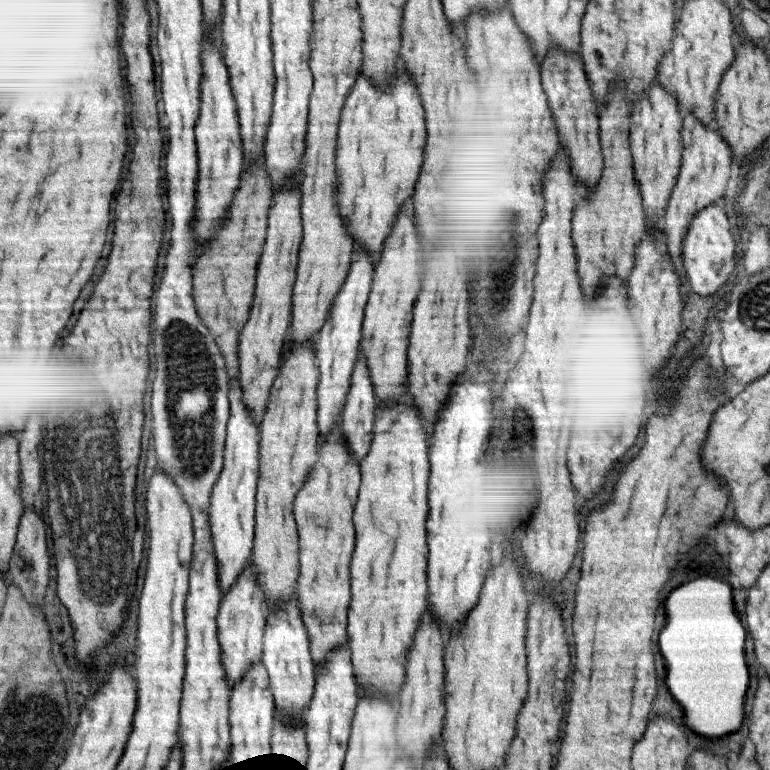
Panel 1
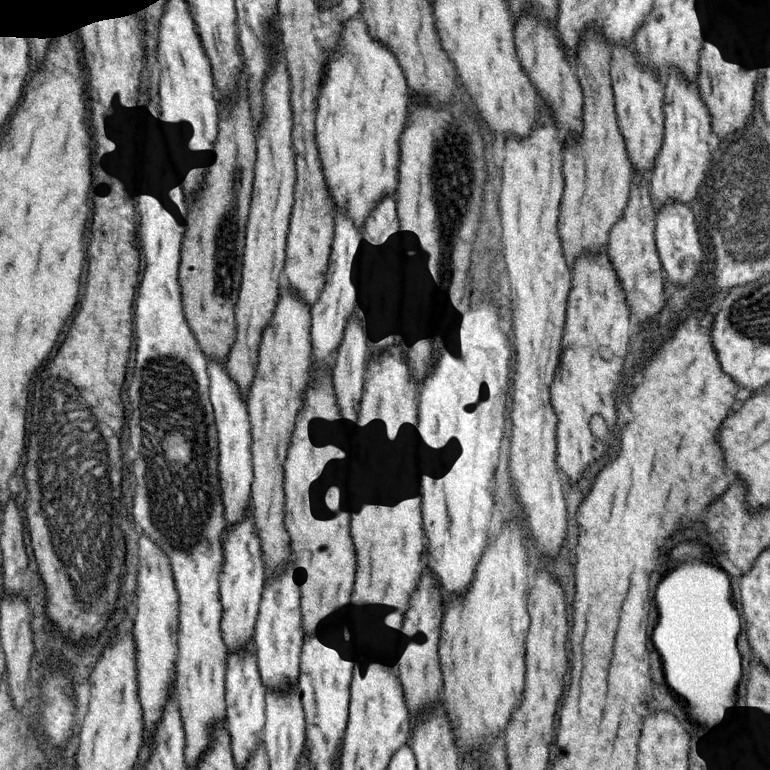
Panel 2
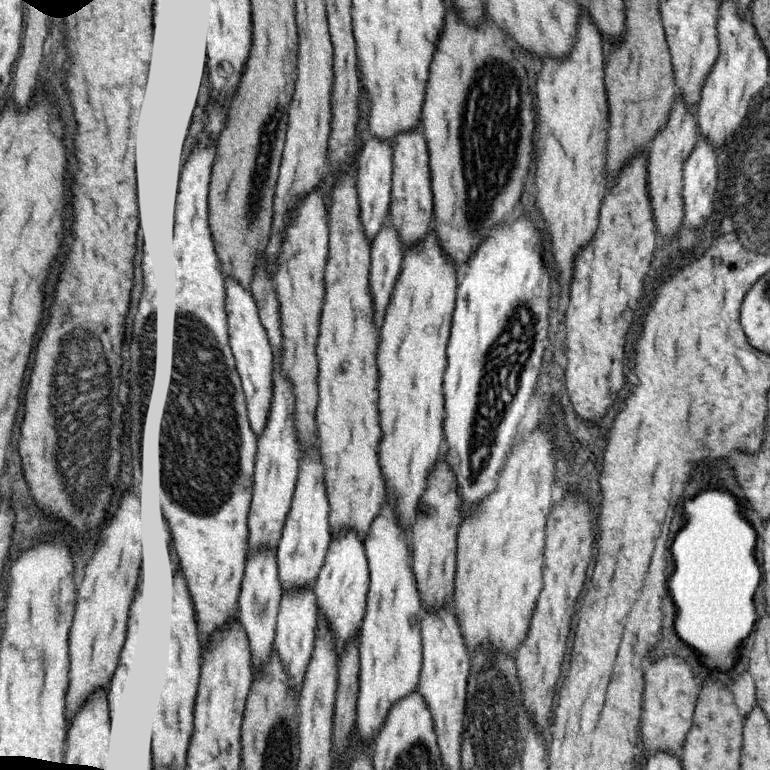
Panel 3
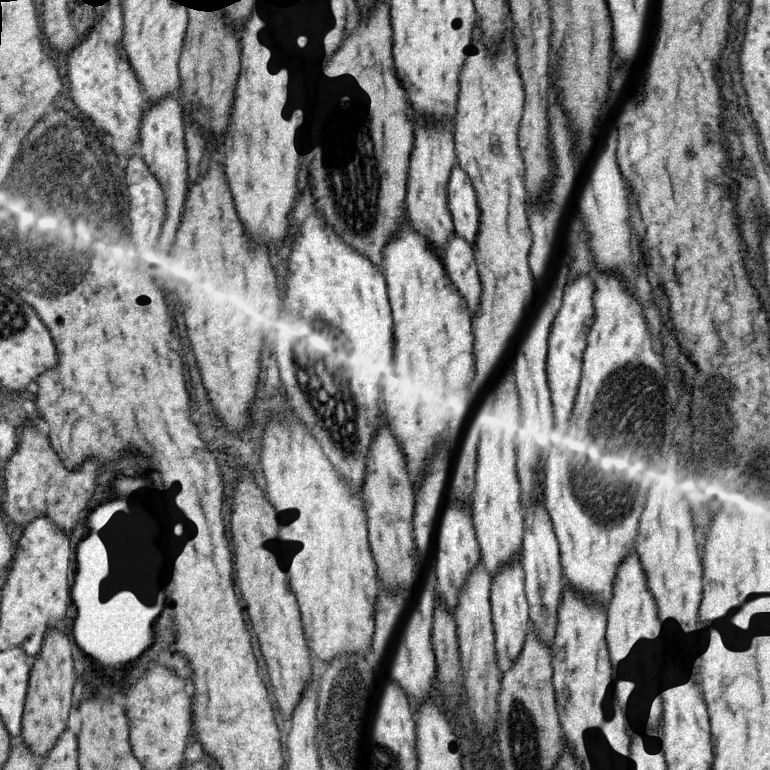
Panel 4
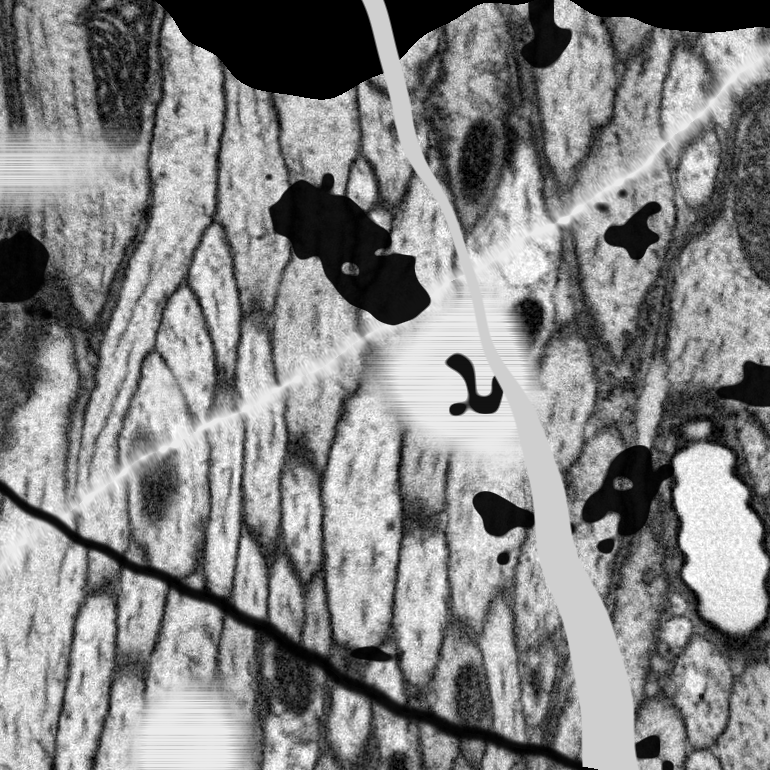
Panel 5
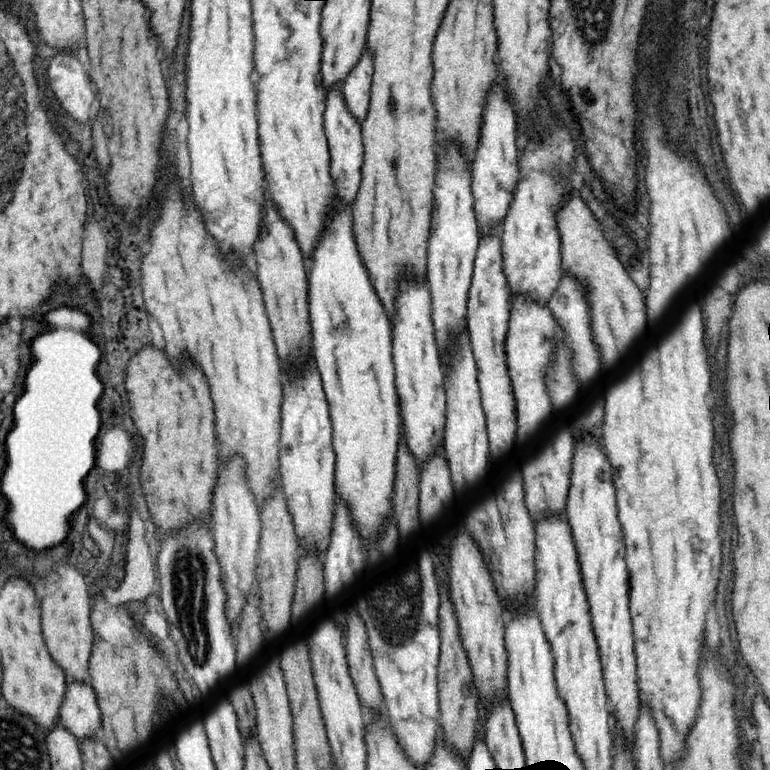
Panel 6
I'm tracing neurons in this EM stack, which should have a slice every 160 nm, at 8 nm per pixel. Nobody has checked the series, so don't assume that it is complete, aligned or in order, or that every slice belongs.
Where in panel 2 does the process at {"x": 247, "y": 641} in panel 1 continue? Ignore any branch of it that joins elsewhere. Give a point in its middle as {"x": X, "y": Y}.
{"x": 243, "y": 576}

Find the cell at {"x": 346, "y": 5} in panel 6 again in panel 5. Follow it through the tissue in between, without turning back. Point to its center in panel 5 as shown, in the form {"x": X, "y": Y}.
{"x": 393, "y": 157}

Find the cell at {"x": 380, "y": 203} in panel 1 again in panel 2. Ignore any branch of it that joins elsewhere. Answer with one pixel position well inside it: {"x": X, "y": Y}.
{"x": 361, "y": 111}

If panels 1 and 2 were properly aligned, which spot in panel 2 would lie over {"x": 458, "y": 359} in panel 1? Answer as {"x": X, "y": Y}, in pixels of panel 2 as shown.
{"x": 445, "y": 389}

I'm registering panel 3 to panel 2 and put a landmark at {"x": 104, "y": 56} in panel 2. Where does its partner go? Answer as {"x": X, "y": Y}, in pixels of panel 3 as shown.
{"x": 97, "y": 9}

